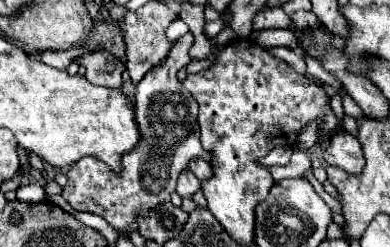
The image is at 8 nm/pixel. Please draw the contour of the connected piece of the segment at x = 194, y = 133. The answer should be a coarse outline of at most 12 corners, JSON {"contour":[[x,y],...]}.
{"contour":[[193,33],[137,85],[141,139],[123,173],[95,157],[67,171],[71,207],[123,231],[169,201],[199,141],[177,79]]}

